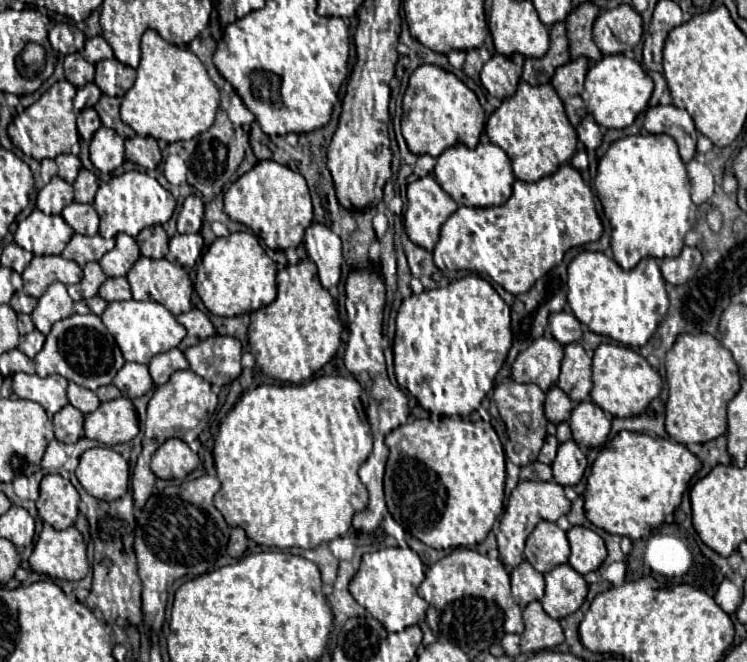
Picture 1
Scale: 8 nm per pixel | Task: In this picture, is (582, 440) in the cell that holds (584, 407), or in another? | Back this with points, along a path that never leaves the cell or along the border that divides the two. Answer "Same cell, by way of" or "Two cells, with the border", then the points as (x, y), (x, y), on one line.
Same cell, by way of (584, 429)

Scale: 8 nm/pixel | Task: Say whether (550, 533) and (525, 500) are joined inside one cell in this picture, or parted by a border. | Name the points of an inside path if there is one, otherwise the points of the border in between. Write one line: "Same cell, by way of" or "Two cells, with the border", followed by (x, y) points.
Two cells, with the border (524, 560), (525, 543), (527, 542), (529, 535), (531, 535), (531, 533), (535, 530), (535, 527), (542, 520), (557, 522)

